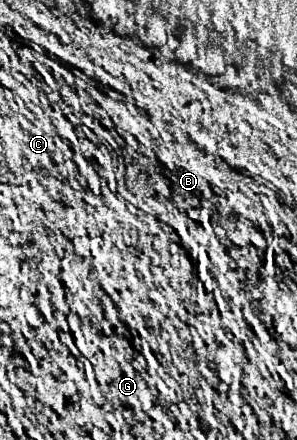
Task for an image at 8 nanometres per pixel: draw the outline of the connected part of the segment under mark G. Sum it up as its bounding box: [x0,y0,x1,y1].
[89,319,177,411]

